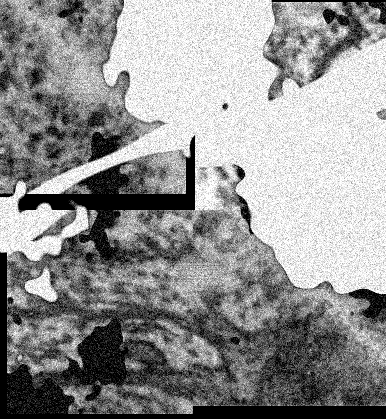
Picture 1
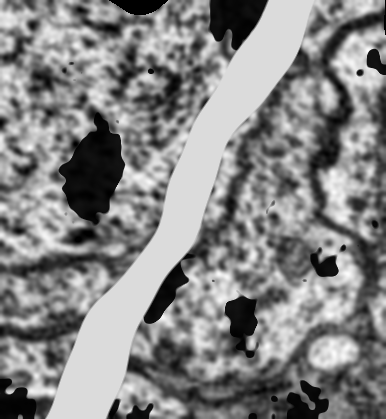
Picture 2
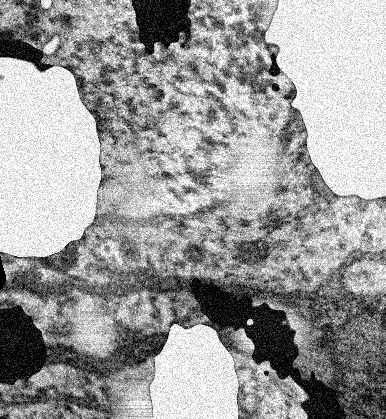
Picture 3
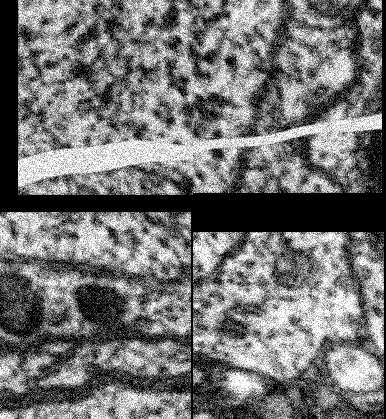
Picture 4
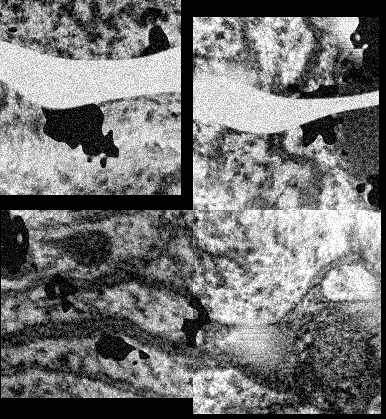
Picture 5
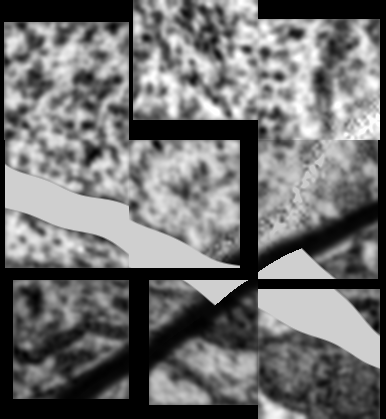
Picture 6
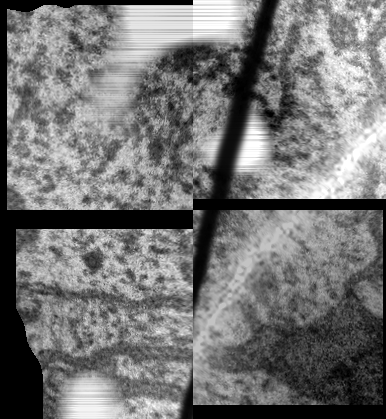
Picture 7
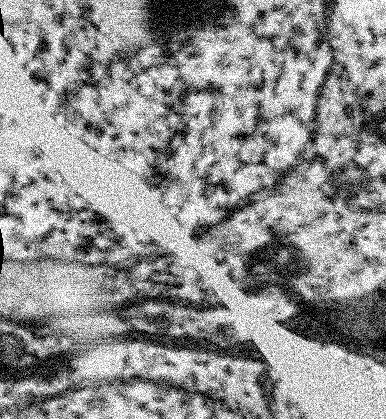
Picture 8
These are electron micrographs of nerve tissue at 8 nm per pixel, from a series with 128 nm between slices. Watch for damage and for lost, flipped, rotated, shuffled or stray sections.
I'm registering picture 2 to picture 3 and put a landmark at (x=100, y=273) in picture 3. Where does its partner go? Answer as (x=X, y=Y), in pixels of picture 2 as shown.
(x=34, y=320)

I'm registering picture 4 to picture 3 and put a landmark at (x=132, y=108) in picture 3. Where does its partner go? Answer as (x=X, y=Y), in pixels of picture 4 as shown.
(x=115, y=103)

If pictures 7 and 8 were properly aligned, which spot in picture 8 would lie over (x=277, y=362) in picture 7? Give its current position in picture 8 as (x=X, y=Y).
(x=319, y=332)

